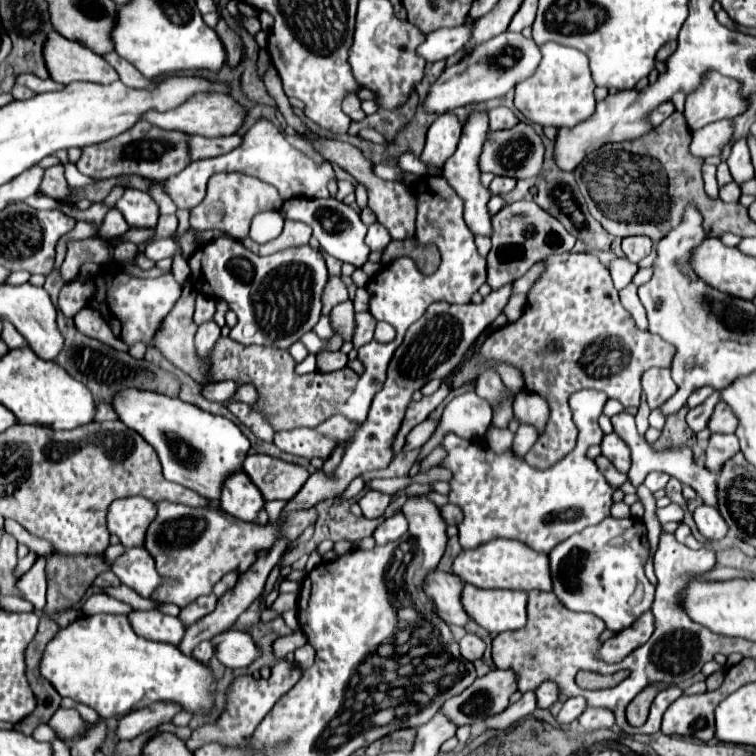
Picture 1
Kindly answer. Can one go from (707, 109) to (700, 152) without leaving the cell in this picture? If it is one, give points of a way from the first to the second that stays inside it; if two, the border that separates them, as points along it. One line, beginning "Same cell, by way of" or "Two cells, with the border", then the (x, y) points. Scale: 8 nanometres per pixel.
Two cells, with the border (691, 132), (700, 130), (701, 128), (703, 128), (703, 126), (708, 126), (709, 124), (712, 124), (713, 122), (718, 122), (719, 120), (732, 119)

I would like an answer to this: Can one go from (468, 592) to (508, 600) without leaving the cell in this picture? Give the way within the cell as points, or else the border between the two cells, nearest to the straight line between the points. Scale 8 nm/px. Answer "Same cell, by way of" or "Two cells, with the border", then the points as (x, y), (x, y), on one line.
Same cell, by way of (477, 609)

